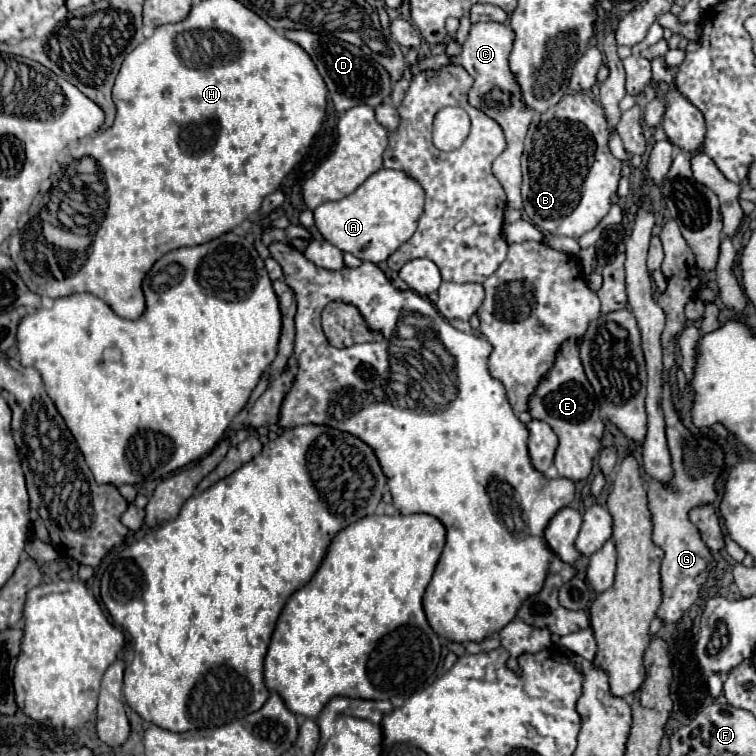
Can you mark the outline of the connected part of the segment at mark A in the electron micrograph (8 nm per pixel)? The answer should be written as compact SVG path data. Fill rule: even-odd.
M379 169L351 195L339 201L319 205L315 213L315 227L335 247L353 253L355 257L379 263L385 261L401 243L405 243L417 229L417 219L423 211L425 193L415 179L403 171Z

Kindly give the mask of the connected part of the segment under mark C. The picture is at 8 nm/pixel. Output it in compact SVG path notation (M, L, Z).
M487 21L487 23L473 23L471 25L471 31L469 31L469 37L467 41L463 43L463 51L461 55L457 55L455 59L449 59L447 55L437 55L437 57L425 57L421 59L415 67L407 69L403 79L397 81L393 85L393 91L391 91L391 101L395 107L399 107L409 83L411 83L411 77L417 73L417 69L425 71L425 69L439 69L443 65L461 65L469 71L469 75L475 79L471 91L469 91L469 103L477 109L481 109L483 113L487 113L489 117L493 117L505 131L505 137L507 137L507 149L495 159L493 163L493 175L499 179L499 183L503 185L505 189L505 195L507 195L507 207L509 209L521 209L521 165L519 165L519 159L521 159L521 153L523 153L523 141L525 141L525 133L527 133L527 127L535 115L535 111L527 109L525 103L521 101L521 91L515 83L515 77L509 69L509 53L511 53L511 47L513 47L513 29L509 25L503 25L503 23L493 23L493 21Z

